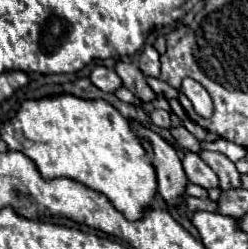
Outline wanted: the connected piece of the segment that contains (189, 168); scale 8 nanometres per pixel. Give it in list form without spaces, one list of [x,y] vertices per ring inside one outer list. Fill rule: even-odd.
[[[187,153],[185,155],[183,169],[185,169],[185,175],[191,183],[201,185],[203,189],[219,187],[219,177],[211,171],[211,167],[197,153]]]

